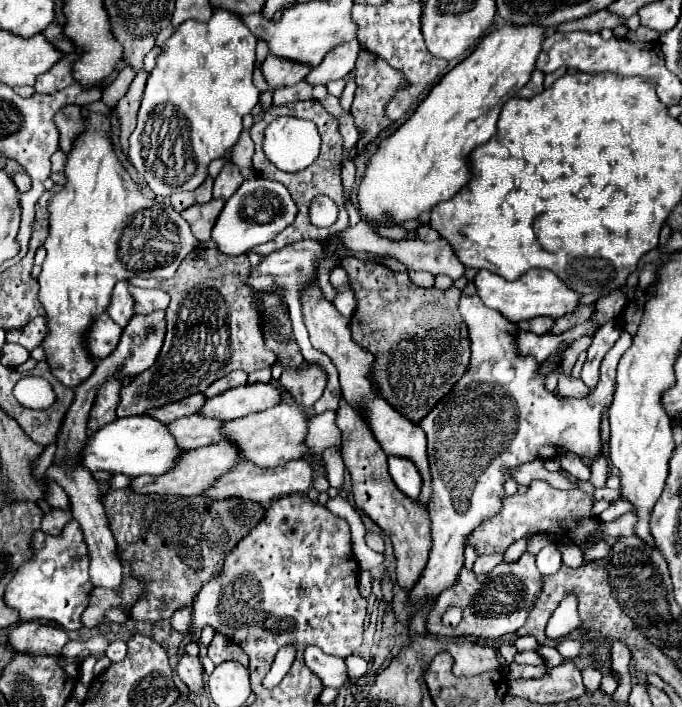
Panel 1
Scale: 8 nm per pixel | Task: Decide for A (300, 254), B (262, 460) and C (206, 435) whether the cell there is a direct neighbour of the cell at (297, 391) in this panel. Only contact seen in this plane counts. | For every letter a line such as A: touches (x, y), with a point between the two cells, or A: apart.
A: touches (326, 382)
B: touches (301, 407)
C: apart

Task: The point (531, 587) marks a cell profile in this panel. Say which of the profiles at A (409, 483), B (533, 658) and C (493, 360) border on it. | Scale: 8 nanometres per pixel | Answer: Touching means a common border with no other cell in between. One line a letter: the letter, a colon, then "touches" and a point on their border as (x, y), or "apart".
A: apart
B: apart
C: touches (452, 584)

